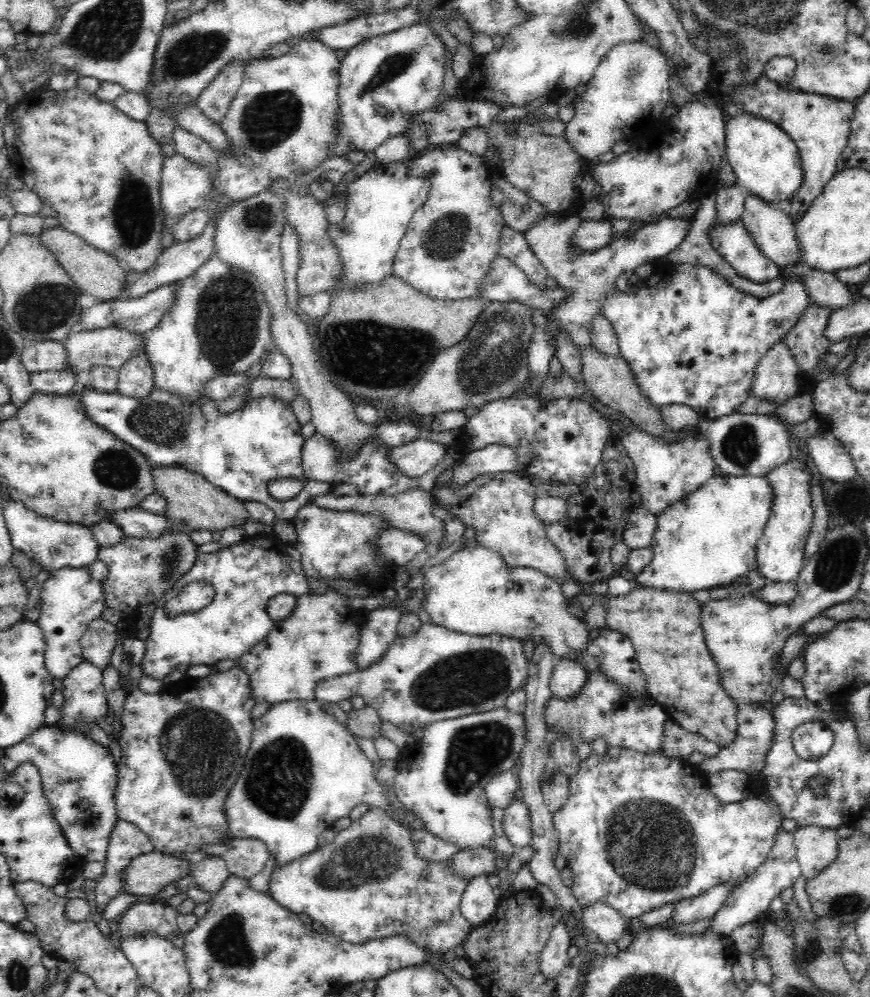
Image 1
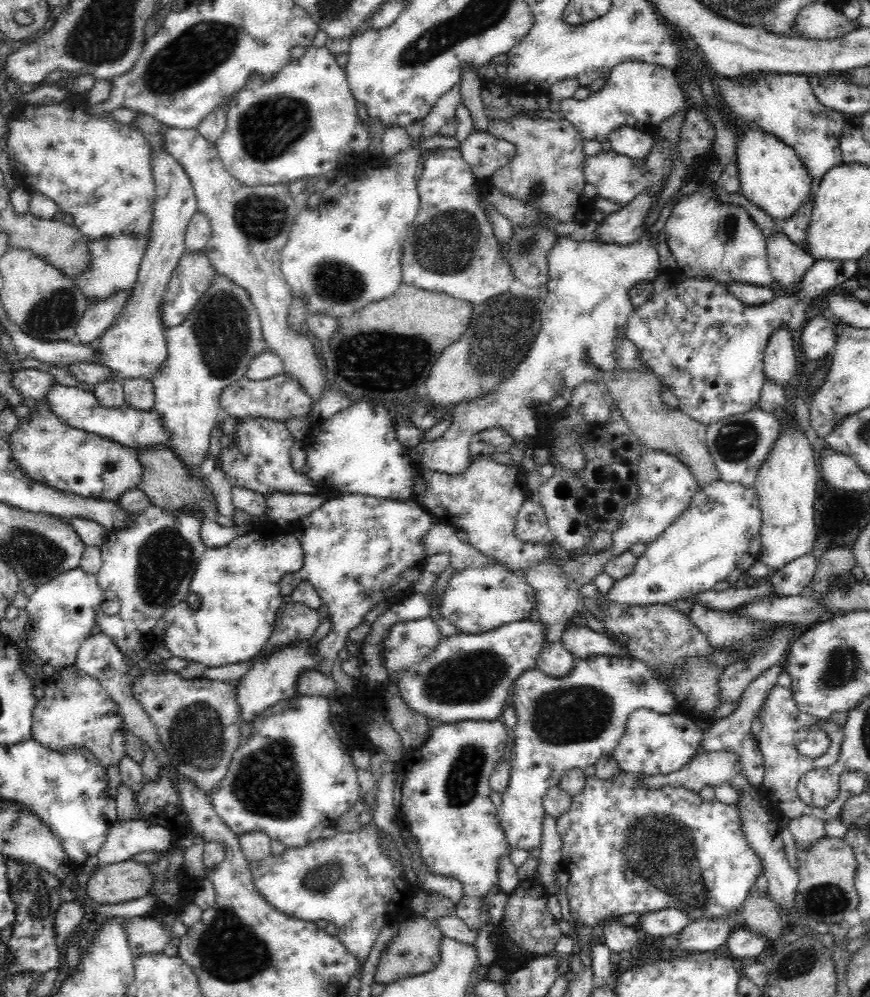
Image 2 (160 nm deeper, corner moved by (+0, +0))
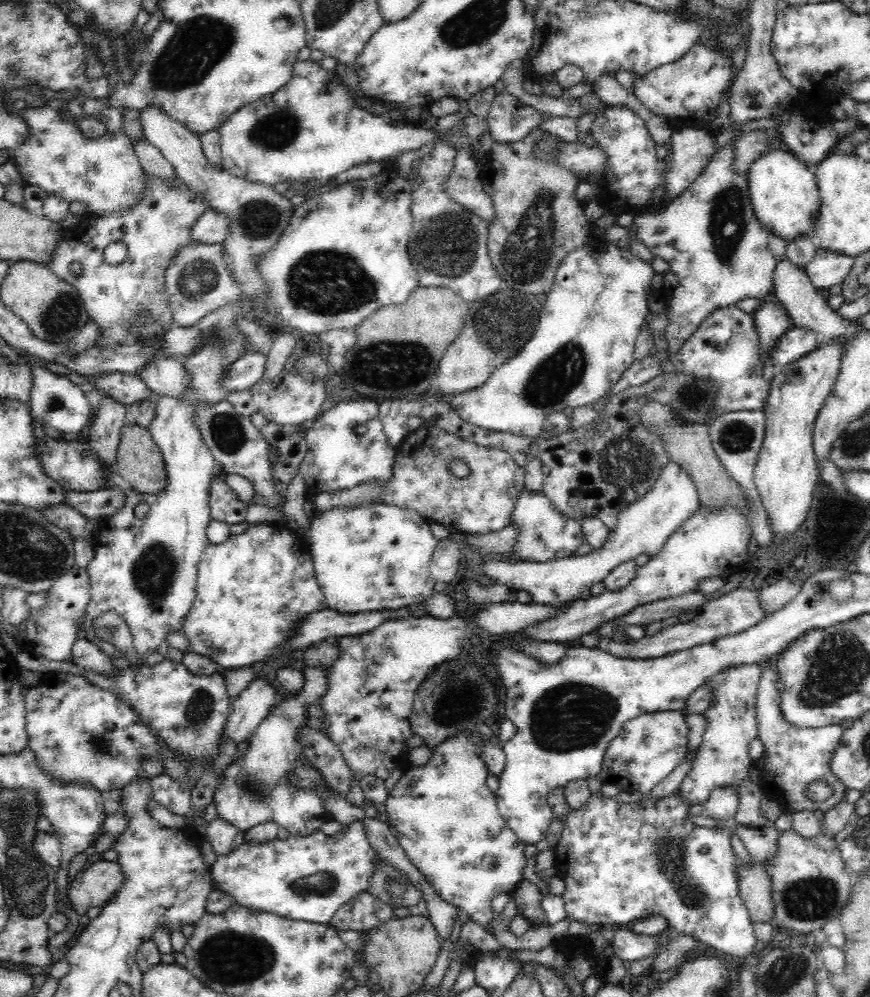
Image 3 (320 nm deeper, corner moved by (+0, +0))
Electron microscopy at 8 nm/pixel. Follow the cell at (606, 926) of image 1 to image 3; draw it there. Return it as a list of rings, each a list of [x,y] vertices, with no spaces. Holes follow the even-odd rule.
[[[622,926],[615,927],[613,940],[613,952],[615,956],[622,960],[642,960],[658,954],[662,943],[654,939],[653,936],[636,935],[630,930],[622,929]]]

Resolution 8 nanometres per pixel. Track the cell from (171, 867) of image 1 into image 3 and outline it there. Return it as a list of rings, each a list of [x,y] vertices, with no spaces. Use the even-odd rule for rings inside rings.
[[[102,858],[78,872],[68,882],[68,906],[82,916],[89,908],[104,906],[123,883],[124,876],[120,865],[116,861],[105,861]]]

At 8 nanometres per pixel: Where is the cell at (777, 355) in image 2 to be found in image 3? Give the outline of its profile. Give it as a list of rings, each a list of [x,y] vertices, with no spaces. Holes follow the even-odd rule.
[[[762,302],[752,313],[752,321],[758,333],[759,350],[763,354],[768,354],[776,340],[790,328],[787,312],[776,303]]]

